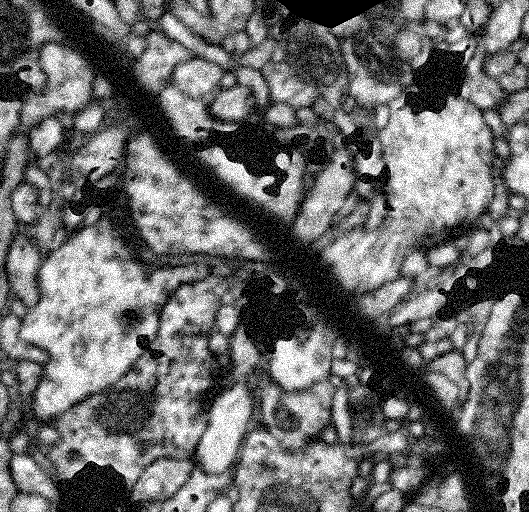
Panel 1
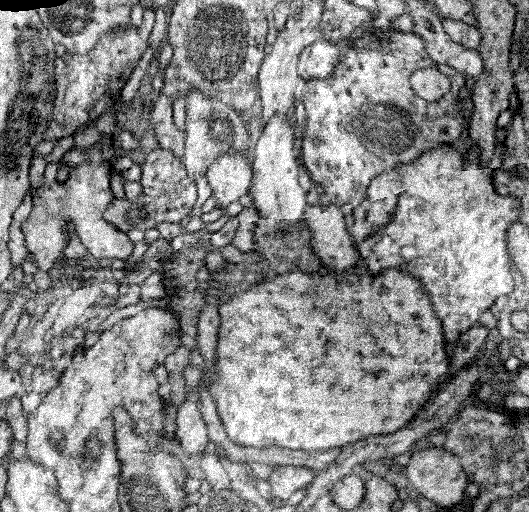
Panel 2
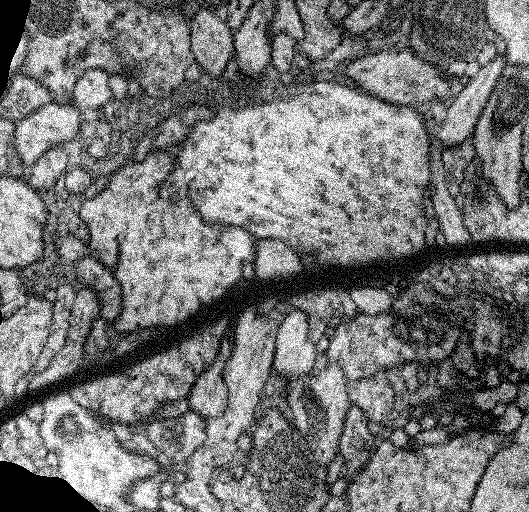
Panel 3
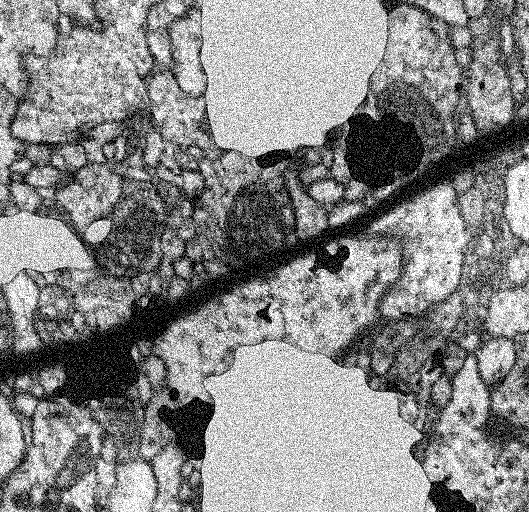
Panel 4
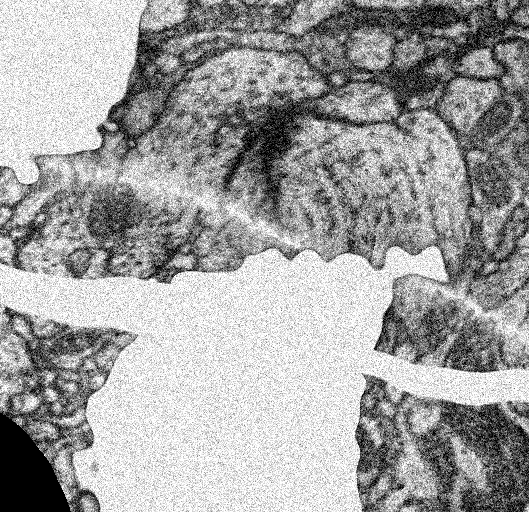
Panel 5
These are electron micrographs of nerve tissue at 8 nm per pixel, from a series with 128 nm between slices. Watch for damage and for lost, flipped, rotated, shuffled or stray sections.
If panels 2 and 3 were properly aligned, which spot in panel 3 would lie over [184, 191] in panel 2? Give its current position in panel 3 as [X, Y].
[350, 333]

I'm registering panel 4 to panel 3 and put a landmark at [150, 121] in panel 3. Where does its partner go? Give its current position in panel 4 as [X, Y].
[436, 328]

